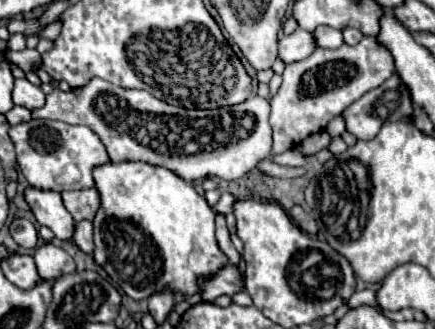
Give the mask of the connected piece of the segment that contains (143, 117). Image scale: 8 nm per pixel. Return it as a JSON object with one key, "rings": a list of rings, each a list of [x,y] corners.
{"rings":[[[91,78],[89,84],[85,84],[81,88],[73,88],[69,92],[55,88],[51,94],[47,94],[45,106],[41,106],[39,110],[33,112],[33,118],[61,120],[67,124],[85,124],[105,144],[107,154],[113,162],[141,160],[147,164],[157,164],[157,166],[177,172],[187,182],[207,178],[207,176],[235,180],[235,178],[241,178],[243,174],[247,174],[249,170],[253,170],[261,160],[265,160],[271,154],[271,126],[267,122],[269,102],[259,96],[251,96],[237,106],[227,106],[227,108],[219,108],[219,110],[185,110],[179,106],[171,106],[163,100],[157,100],[147,90],[127,90],[127,88],[115,86],[107,80]]]}

